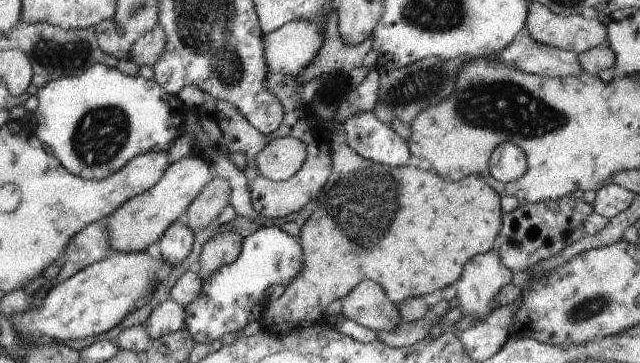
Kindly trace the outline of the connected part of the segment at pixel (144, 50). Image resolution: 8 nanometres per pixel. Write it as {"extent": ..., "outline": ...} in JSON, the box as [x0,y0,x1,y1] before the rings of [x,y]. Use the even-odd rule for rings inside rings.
{"extent":[130,24,166,68],"outline":[[[157,24],[149,33],[142,35],[133,44],[130,51],[130,59],[140,68],[152,66],[163,55],[166,42],[165,30]]]}

